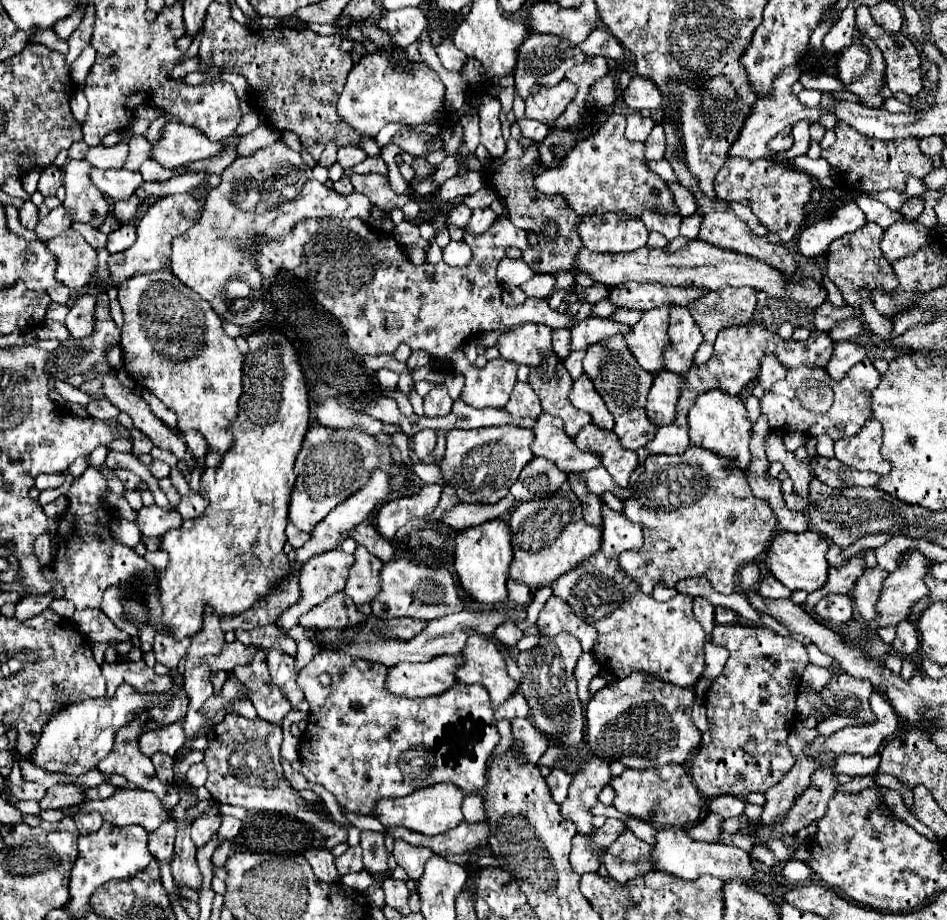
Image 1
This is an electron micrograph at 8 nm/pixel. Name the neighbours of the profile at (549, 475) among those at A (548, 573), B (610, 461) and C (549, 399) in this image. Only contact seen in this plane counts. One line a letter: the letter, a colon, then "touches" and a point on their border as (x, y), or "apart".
A: touches (542, 497)
B: apart
C: apart

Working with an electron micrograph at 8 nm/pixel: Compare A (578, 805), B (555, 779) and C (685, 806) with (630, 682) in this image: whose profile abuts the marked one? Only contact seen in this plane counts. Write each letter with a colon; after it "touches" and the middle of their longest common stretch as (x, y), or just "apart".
A: touches (599, 757)
B: apart
C: touches (656, 767)

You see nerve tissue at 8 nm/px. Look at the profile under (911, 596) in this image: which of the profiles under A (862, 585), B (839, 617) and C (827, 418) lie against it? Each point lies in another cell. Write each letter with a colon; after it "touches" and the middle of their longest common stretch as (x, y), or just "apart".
A: touches (879, 596)
B: apart
C: apart

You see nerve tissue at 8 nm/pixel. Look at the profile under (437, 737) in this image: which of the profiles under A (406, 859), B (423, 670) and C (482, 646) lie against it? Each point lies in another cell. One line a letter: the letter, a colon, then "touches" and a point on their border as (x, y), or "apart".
A: apart
B: touches (410, 697)
C: touches (483, 687)

